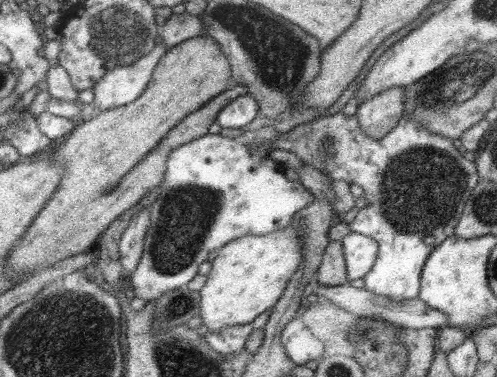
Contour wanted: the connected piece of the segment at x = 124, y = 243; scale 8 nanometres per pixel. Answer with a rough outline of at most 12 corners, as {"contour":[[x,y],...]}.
{"contour":[[149,206],[131,215],[119,239],[124,280],[140,261]]}

